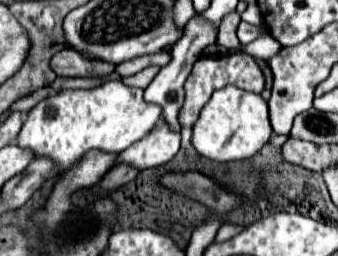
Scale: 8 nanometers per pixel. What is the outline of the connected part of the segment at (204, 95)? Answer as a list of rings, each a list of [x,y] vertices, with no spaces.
[[[235,53],[235,55],[201,55],[195,65],[191,75],[185,81],[185,103],[179,111],[179,123],[181,127],[193,127],[195,121],[199,119],[199,113],[203,105],[209,101],[211,93],[225,87],[225,85],[235,85],[239,89],[251,91],[251,93],[261,93],[265,89],[263,73],[259,65],[253,61],[253,57],[245,53]]]

